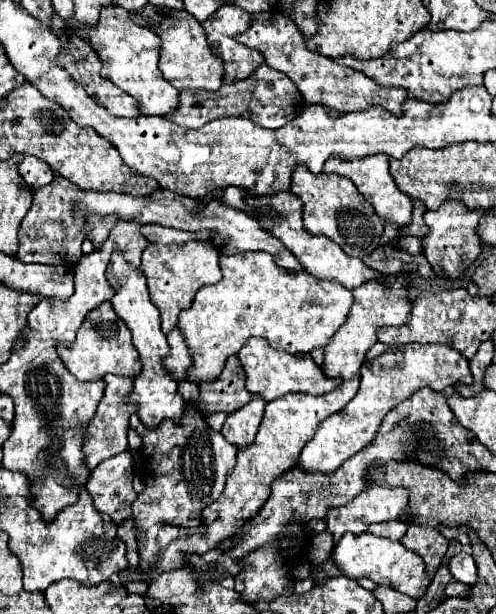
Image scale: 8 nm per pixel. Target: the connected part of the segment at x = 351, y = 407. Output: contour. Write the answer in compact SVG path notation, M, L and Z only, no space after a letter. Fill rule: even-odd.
M411 343L401 349L405 349L405 353L383 353L363 363L363 379L357 395L343 407L343 411L337 411L337 415L329 415L319 423L315 437L303 447L299 461L295 461L295 469L305 473L331 473L339 469L343 461L371 443L385 413L411 397L419 387L429 385L435 391L443 391L447 385L455 385L457 381L471 383L473 379L467 359L453 347Z

